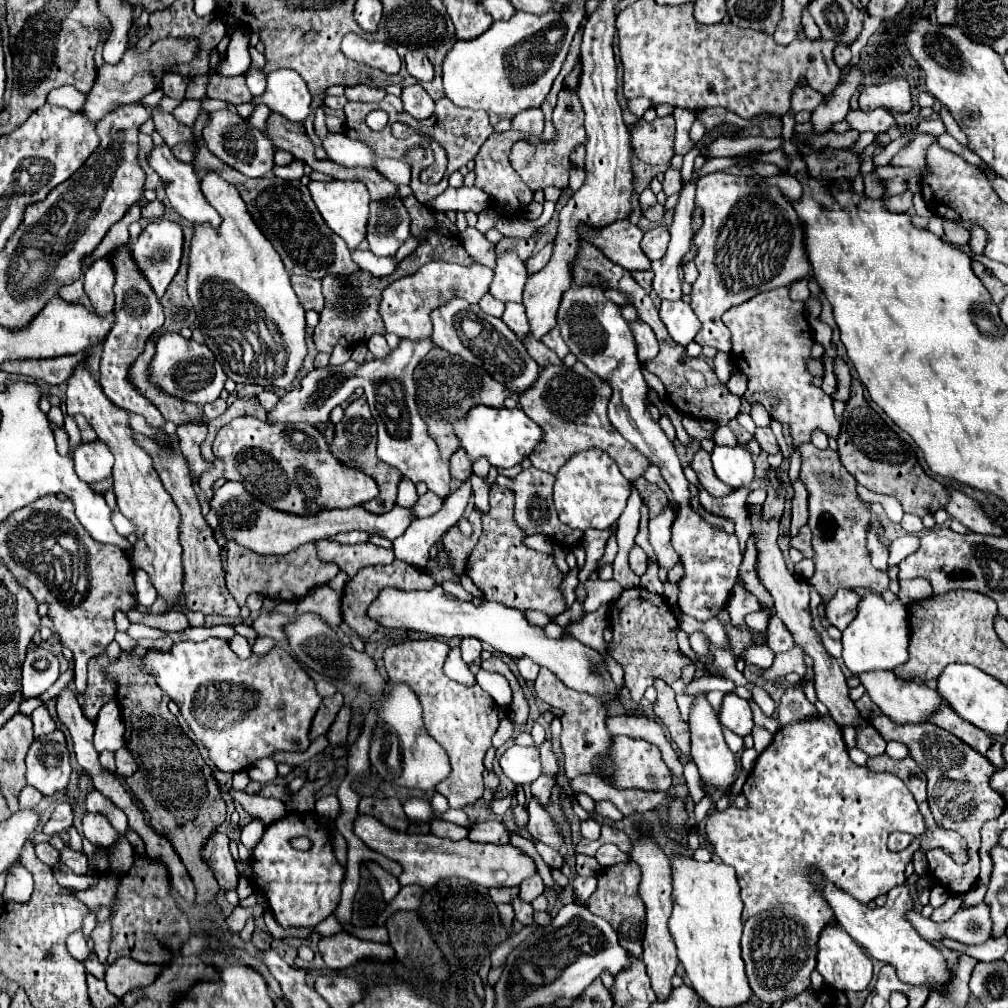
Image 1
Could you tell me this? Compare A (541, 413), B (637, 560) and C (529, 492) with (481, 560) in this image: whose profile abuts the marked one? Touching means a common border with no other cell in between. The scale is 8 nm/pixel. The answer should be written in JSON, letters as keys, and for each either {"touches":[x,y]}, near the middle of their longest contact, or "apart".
{"A":"apart","B":"apart","C":{"touches":[513,507]}}

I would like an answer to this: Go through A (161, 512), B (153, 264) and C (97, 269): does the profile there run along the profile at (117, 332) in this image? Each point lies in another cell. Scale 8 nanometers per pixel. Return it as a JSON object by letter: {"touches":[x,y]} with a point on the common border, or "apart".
{"A":{"touches":[111,400]},"B":{"touches":[141,273]},"C":{"touches":[113,283]}}

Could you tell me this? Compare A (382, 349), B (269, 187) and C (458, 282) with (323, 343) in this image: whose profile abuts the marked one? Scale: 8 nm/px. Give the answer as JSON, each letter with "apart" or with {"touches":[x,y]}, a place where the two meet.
{"A":{"touches":[373,334]},"B":{"touches":[340,275]},"C":{"touches":[379,304]}}

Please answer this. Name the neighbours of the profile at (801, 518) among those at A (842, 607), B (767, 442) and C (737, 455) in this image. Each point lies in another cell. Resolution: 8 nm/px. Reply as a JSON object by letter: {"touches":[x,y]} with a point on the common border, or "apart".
{"A":"apart","B":"apart","C":"apart"}

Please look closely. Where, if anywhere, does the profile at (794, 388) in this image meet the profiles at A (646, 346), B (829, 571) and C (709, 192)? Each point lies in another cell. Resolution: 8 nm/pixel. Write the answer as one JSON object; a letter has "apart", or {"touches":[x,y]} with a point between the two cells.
{"A":"apart","B":{"touches":[800,457]},"C":{"touches":[740,304]}}

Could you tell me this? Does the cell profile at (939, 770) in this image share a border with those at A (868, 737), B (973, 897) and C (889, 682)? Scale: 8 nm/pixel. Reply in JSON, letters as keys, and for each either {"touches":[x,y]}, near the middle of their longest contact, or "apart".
{"A":{"touches":[877,731]},"B":{"touches":[971,887]},"C":{"touches":[902,724]}}

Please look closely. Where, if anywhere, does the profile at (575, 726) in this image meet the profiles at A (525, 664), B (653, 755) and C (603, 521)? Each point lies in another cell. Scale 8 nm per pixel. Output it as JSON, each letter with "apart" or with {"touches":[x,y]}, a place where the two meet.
{"A":{"touches":[536,676]},"B":{"touches":[601,755]},"C":"apart"}

